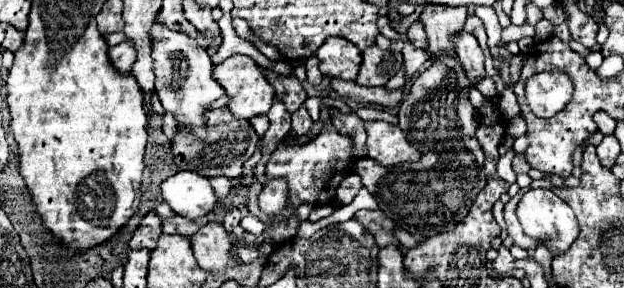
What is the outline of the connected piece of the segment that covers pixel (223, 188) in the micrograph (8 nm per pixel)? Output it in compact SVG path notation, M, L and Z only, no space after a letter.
M212 177L209 178L209 180L215 191L219 203L224 208L232 205L232 199L228 198L229 192L232 188L232 180L227 177Z

